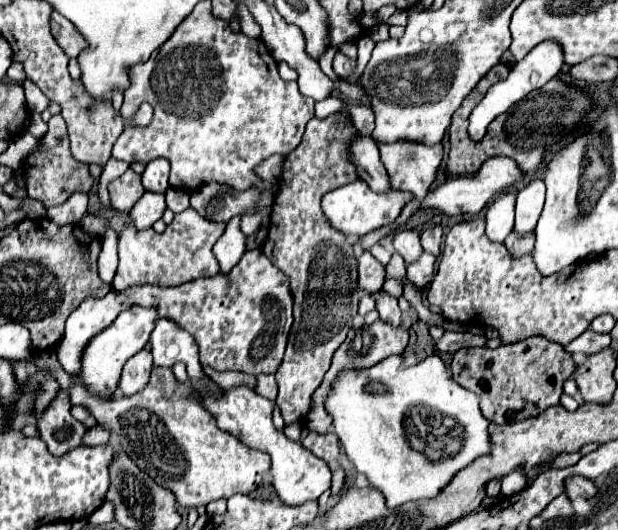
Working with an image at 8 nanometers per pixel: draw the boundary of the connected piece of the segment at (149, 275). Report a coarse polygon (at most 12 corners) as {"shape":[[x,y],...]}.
{"shape":[[195,209],[165,233],[119,233],[115,289],[179,286],[219,273],[225,223]]}

